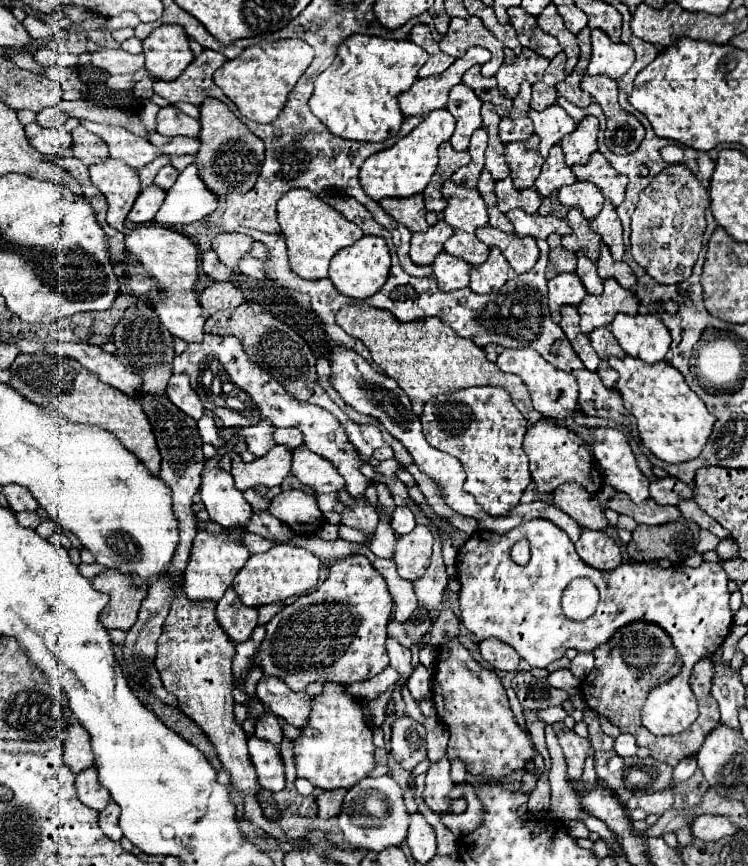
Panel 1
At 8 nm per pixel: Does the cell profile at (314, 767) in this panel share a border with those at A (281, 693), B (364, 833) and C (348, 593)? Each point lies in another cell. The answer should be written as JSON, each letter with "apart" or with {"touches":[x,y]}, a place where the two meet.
{"A":{"touches":[309,714]},"B":{"touches":[358,782]},"C":{"touches":[336,683]}}

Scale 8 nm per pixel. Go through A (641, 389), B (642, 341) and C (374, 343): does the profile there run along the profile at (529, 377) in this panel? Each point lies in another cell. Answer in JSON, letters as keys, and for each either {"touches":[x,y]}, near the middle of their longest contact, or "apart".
{"A":"apart","B":"apart","C":{"touches":[524,385]}}

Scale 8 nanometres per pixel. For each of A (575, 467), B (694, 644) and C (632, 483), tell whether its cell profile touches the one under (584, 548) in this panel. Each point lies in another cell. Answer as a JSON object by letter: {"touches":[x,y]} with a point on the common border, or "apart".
{"A":"apart","B":{"touches":[591,565]},"C":"apart"}

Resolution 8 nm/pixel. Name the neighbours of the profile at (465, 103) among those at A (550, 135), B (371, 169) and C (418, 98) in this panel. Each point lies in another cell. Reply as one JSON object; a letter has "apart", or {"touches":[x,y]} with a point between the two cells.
{"A":"apart","B":{"touches":[455,122]},"C":{"touches":[448,93]}}

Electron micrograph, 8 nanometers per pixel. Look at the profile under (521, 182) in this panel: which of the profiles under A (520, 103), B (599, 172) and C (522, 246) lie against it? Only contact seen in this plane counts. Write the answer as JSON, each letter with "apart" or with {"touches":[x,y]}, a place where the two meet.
{"A":{"touches":[519,140]},"B":"apart","C":"apart"}

